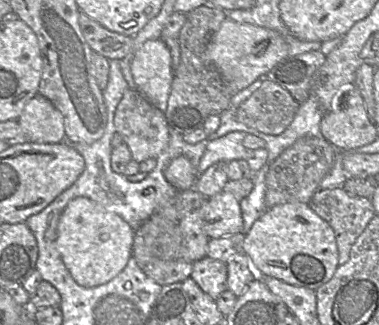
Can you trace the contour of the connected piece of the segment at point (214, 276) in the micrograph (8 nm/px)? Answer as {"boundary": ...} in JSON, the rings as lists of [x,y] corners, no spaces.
{"boundary":[[[204,257],[193,263],[190,277],[212,299],[217,300],[227,288],[226,263]]]}

